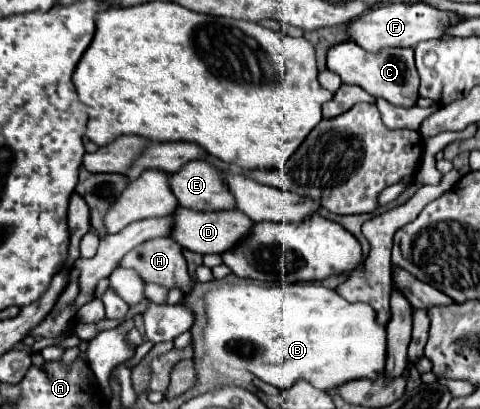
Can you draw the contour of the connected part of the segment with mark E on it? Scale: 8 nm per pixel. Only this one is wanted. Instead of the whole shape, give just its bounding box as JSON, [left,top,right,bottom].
[169,160,235,212]

